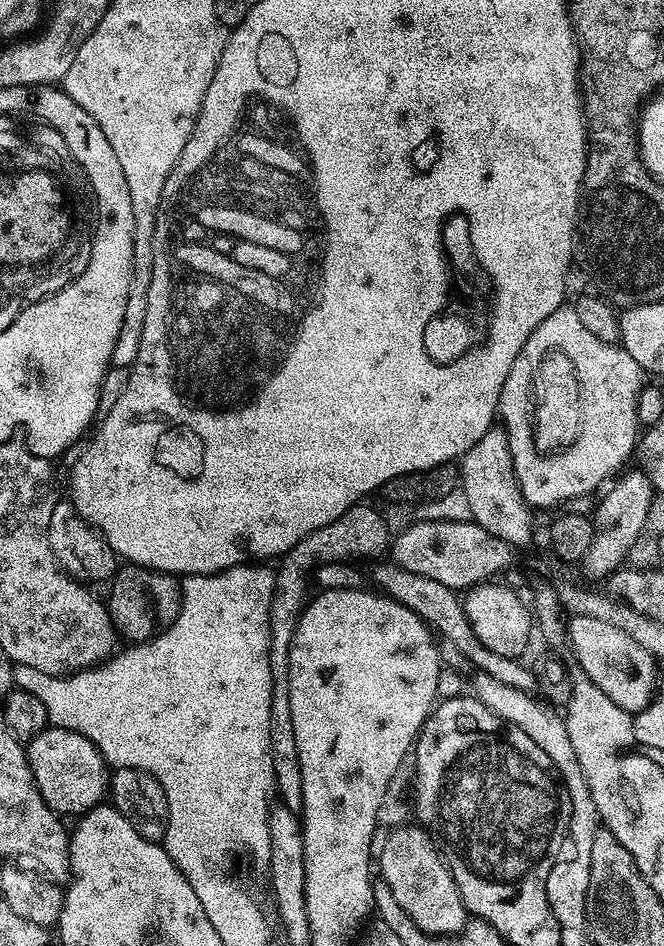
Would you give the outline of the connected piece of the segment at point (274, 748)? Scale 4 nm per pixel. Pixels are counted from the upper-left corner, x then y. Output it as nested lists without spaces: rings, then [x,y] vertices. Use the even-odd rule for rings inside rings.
[[[361,502],[356,504],[350,510],[346,510],[346,514],[342,514],[342,518],[338,518],[334,522],[330,522],[330,526],[322,526],[318,530],[314,530],[307,536],[306,538],[302,538],[296,545],[289,551],[285,552],[282,559],[279,561],[280,564],[280,572],[275,573],[276,578],[276,589],[274,590],[274,594],[272,595],[272,602],[270,606],[270,654],[268,657],[270,658],[270,670],[272,671],[272,725],[270,726],[270,750],[272,751],[272,761],[274,762],[274,778],[276,779],[276,790],[275,795],[278,797],[279,803],[290,809],[295,814],[303,813],[304,803],[302,802],[302,762],[298,762],[298,742],[294,742],[294,722],[290,718],[290,682],[288,681],[288,659],[290,658],[290,646],[292,645],[292,639],[294,638],[294,630],[296,629],[296,624],[300,620],[300,613],[304,611],[304,606],[306,601],[309,599],[310,591],[308,592],[308,584],[310,588],[310,580],[308,580],[304,575],[311,573],[318,567],[320,564],[343,564],[345,562],[357,562],[356,560],[368,560],[367,562],[375,561],[377,558],[383,557],[380,556],[389,551],[390,548],[390,535],[388,536],[388,524],[383,520],[382,517],[379,516],[378,513],[375,512],[374,509],[368,505],[368,502]]]

